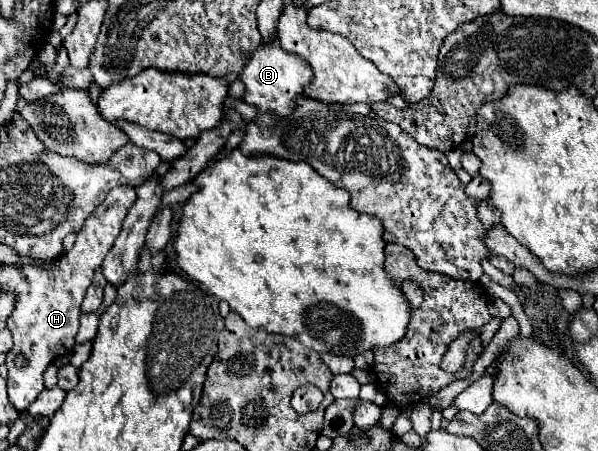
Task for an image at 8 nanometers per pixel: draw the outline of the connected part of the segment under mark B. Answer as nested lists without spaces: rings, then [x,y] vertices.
[[[264,44],[264,46],[258,46],[246,58],[244,68],[238,78],[246,86],[244,102],[256,106],[262,112],[276,112],[278,116],[288,116],[288,114],[292,114],[294,98],[302,94],[302,88],[306,84],[310,84],[312,70],[302,56],[288,52],[278,44]]]

